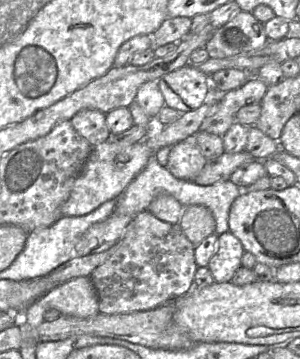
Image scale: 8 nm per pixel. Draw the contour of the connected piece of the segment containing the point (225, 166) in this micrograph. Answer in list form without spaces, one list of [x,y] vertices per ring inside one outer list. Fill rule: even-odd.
[[[249,152],[224,153],[207,161],[201,173],[193,180],[202,186],[212,185],[219,181],[230,180],[231,175],[242,165],[256,161]]]

